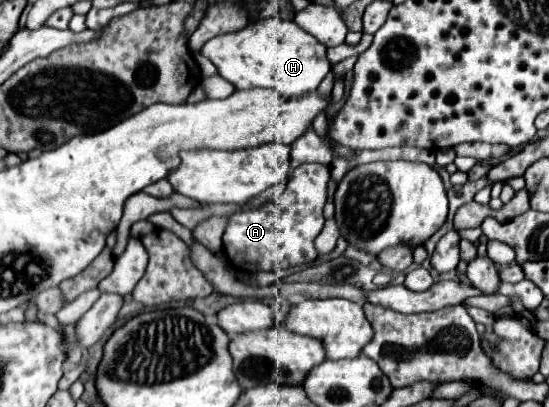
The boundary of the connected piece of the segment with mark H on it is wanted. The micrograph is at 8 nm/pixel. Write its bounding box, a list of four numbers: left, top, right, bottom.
[201,18,331,98]

